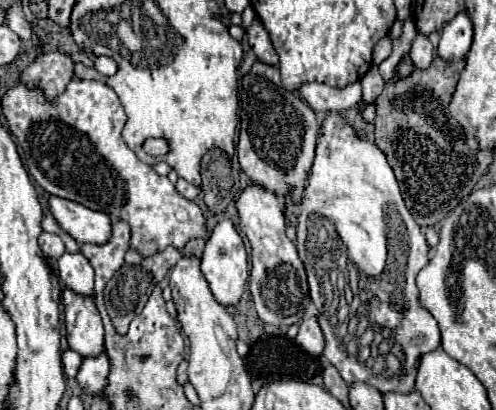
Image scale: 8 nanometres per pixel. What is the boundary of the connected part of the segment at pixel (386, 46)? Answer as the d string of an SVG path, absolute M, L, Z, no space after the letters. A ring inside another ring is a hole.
M384 36L384 38L376 44L376 48L374 48L374 60L372 60L372 64L380 66L390 54L392 54L392 40L390 40L388 36Z

